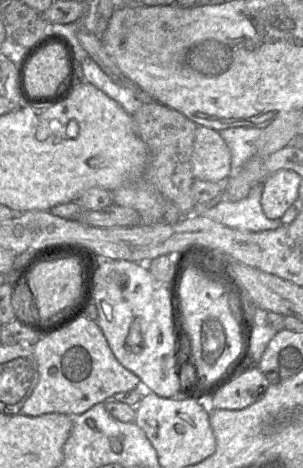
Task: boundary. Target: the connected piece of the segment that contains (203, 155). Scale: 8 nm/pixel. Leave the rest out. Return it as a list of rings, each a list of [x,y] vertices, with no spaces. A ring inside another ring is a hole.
[[[198,125],[192,152],[194,178],[224,183],[231,175],[231,161],[231,151],[219,131]]]

